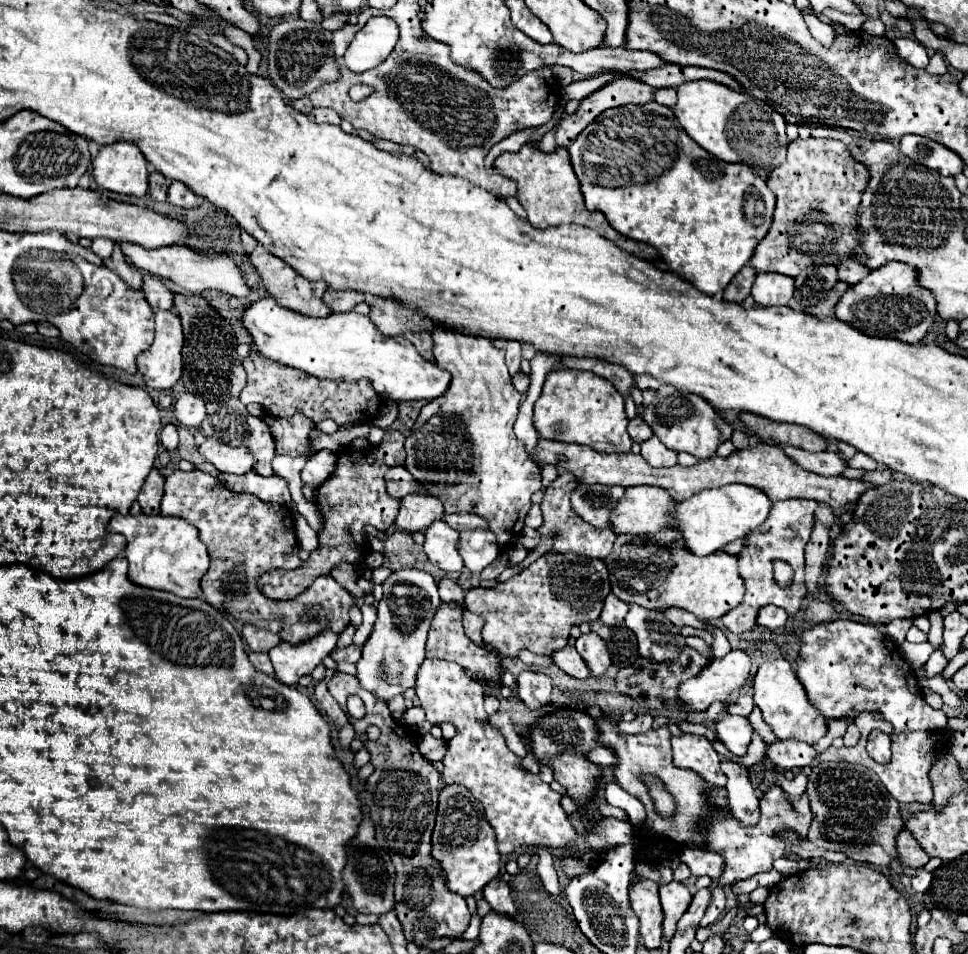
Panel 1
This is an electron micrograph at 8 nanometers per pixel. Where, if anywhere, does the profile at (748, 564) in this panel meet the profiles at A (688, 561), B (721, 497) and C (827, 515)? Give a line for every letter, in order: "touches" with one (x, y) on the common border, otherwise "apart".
A: touches (744, 587)
B: touches (762, 522)
C: touches (815, 512)

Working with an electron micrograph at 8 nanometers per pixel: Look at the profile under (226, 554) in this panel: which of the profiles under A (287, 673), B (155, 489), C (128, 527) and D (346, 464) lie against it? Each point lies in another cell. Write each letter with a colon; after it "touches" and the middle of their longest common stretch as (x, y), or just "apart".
A: touches (310, 639)
B: touches (162, 496)
C: touches (200, 539)
D: touches (271, 569)

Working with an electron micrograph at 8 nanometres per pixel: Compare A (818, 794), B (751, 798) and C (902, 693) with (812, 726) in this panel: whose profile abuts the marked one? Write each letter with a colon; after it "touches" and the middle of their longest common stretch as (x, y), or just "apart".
A: apart
B: apart
C: touches (807, 695)

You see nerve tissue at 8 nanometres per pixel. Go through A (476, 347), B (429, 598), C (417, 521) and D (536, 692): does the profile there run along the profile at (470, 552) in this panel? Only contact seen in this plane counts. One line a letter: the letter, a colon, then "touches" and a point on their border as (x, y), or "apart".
A: touches (495, 538)
B: apart
C: apart
D: apart

